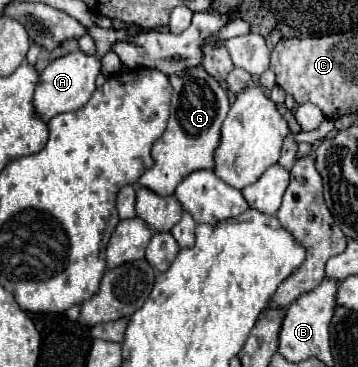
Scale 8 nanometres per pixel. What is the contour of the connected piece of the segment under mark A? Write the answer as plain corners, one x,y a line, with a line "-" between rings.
81,50
61,56
57,60
53,60
41,74
39,74
39,82
35,88
35,96
33,96
33,108
35,114
47,122
49,118
61,114
61,112
73,112
79,110
81,106
85,106
85,102
89,102
93,90
95,90
95,78
101,72
101,60
97,56
87,56

